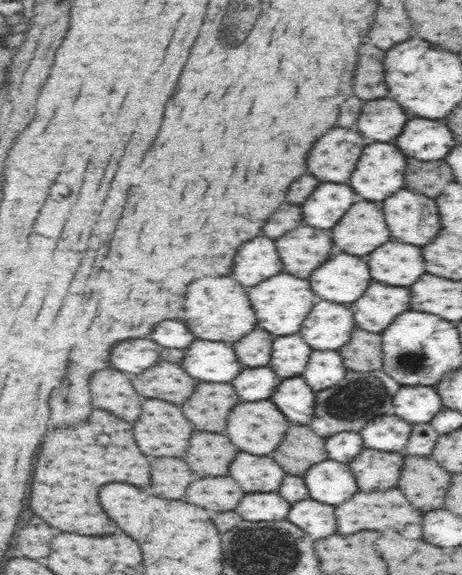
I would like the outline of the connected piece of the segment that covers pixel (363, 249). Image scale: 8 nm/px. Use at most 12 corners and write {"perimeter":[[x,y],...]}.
{"perimeter":[[382,203],[352,205],[334,227],[340,251],[362,255],[390,241]]}

